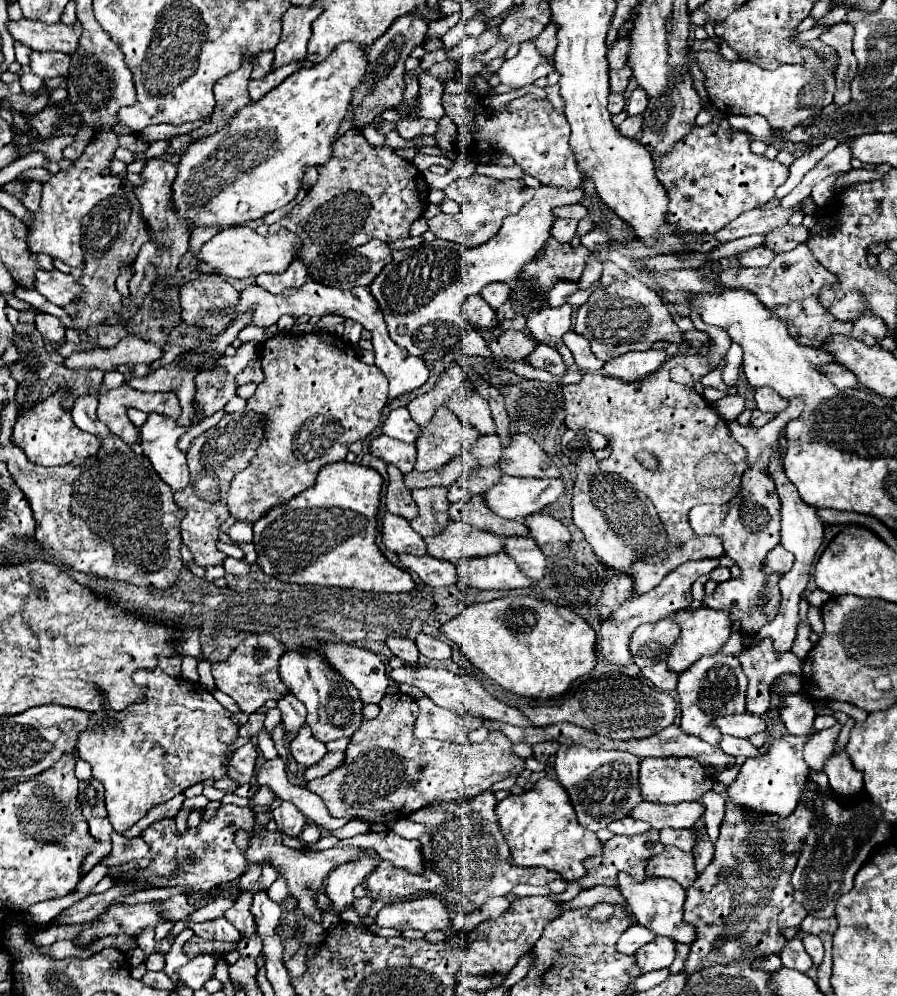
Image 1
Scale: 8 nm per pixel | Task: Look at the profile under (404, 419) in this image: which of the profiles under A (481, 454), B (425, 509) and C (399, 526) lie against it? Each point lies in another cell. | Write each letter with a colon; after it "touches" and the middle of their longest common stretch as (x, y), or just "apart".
A: apart
B: apart
C: apart

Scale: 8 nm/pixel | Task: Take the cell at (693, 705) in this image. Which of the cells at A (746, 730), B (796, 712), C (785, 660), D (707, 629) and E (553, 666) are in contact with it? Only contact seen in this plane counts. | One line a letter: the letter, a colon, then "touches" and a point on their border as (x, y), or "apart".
A: touches (724, 715)
B: apart
C: touches (747, 682)
D: touches (696, 662)
E: apart

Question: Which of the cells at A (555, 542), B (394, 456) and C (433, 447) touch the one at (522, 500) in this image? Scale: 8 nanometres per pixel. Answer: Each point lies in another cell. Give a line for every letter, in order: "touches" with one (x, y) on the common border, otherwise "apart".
A: touches (530, 515)
B: apart
C: apart

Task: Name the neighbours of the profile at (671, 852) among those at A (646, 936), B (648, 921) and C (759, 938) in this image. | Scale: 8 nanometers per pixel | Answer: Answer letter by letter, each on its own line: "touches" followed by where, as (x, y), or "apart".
A: apart
B: touches (667, 878)
C: touches (692, 882)

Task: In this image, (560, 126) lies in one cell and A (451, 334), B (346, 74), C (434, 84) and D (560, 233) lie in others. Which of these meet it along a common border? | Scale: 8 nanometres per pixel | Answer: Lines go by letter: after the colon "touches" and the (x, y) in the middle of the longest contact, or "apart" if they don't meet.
A: touches (561, 187)
B: apart
C: touches (442, 104)
D: apart

